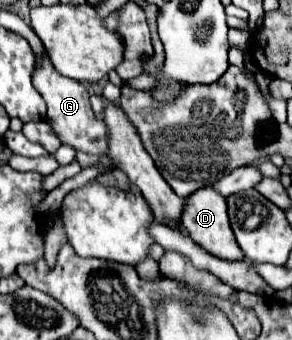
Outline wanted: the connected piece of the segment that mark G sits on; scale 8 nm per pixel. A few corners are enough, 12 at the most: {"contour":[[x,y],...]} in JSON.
{"contour":[[44,57],[32,81],[48,123],[64,145],[108,153],[108,127],[96,119],[82,83]]}

